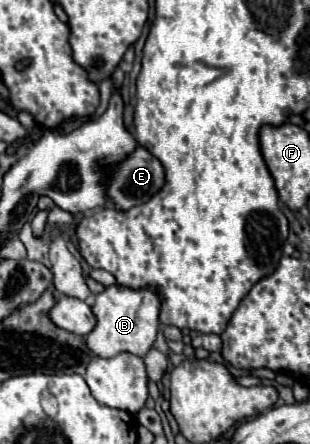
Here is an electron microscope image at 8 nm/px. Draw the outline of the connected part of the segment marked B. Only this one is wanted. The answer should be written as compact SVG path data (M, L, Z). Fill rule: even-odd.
M120 284L108 286L104 292L100 292L96 296L96 302L92 306L98 324L86 336L88 348L102 358L112 358L120 352L146 356L146 352L152 348L156 334L158 334L160 306L162 306L162 300L160 300L158 288L148 286L148 288L132 290L132 288L126 288Z

